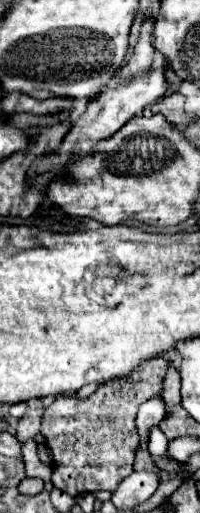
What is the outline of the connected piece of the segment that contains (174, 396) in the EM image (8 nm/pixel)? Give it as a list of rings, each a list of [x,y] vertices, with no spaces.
[[[166,353],[162,357],[169,363],[169,369],[165,376],[162,389],[162,398],[167,404],[166,410],[167,413],[169,413],[173,406],[181,402],[181,384],[179,373],[174,368],[173,361],[170,358],[169,354]]]

